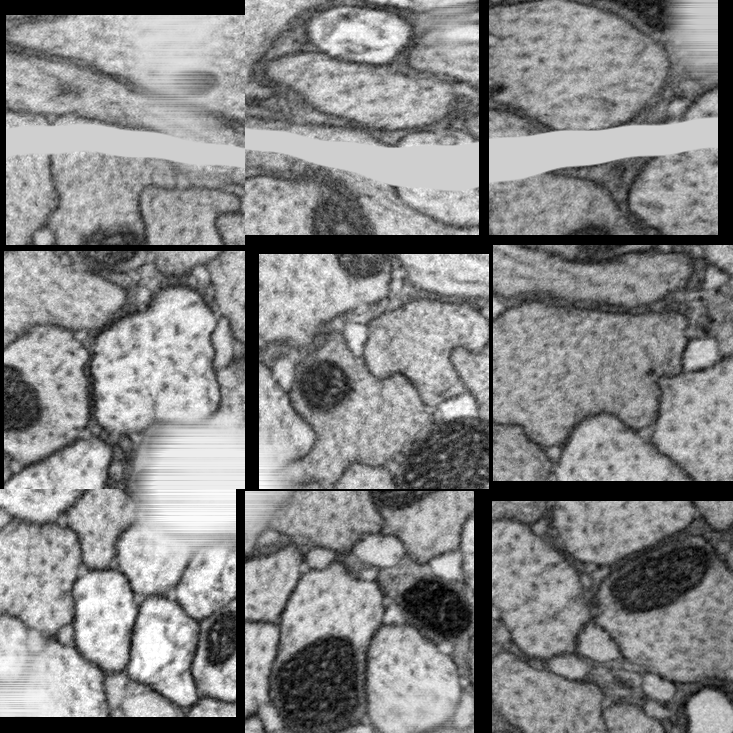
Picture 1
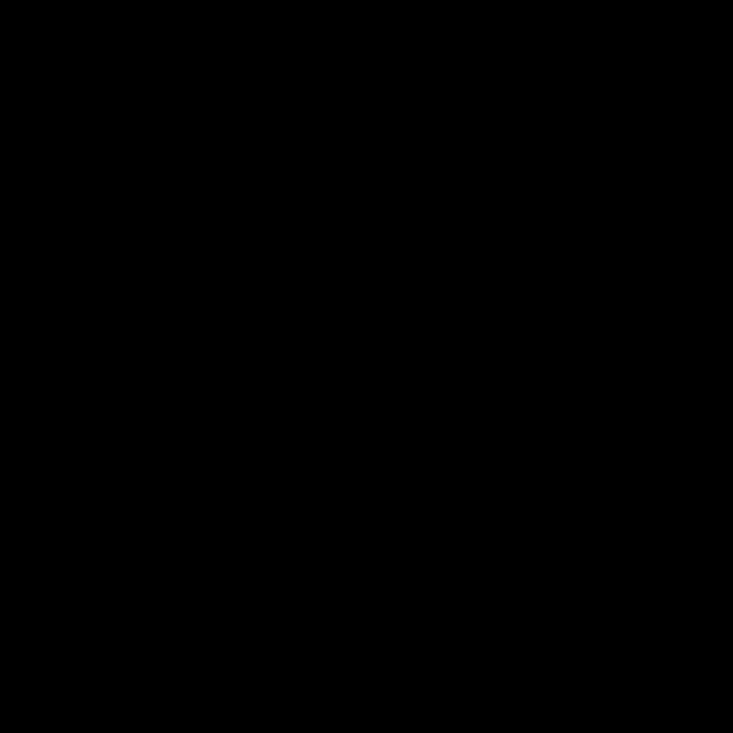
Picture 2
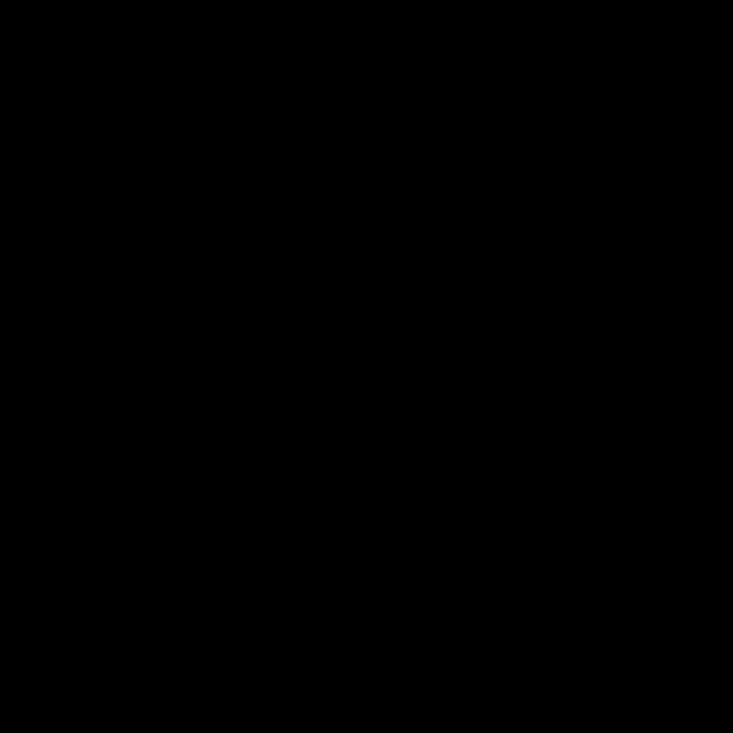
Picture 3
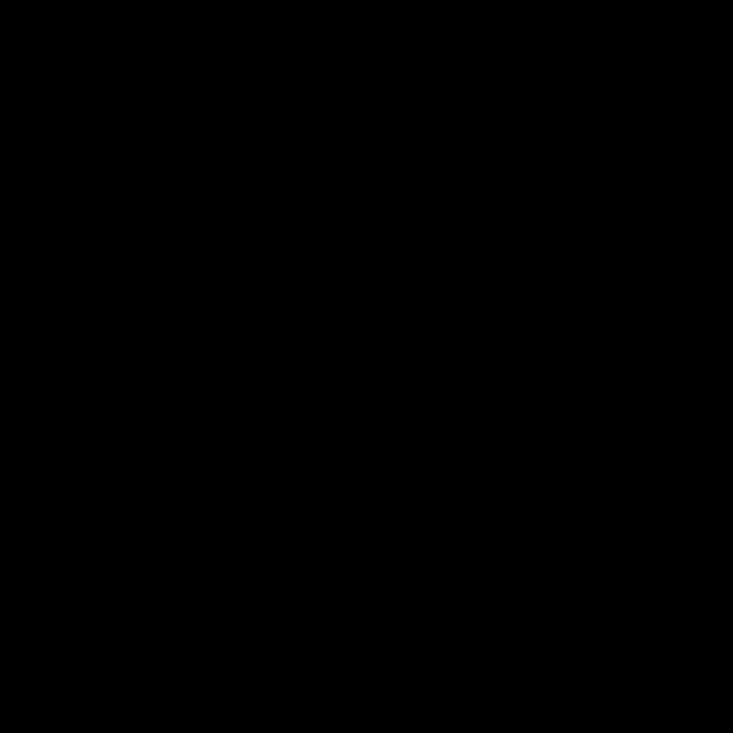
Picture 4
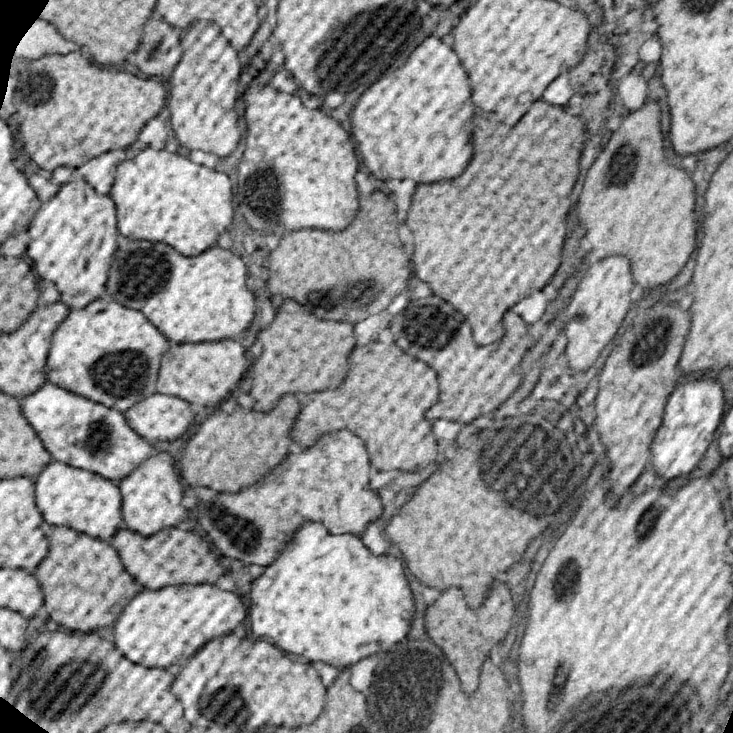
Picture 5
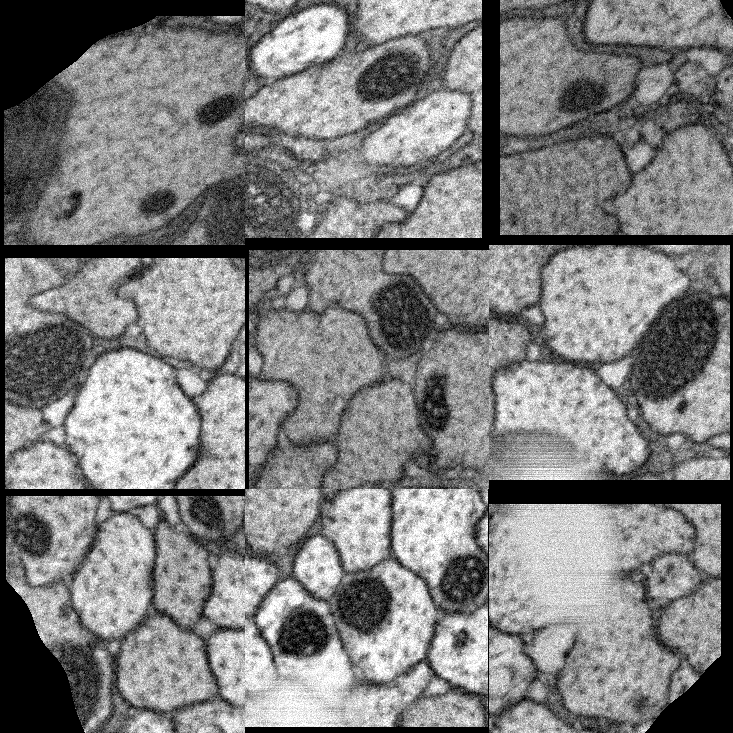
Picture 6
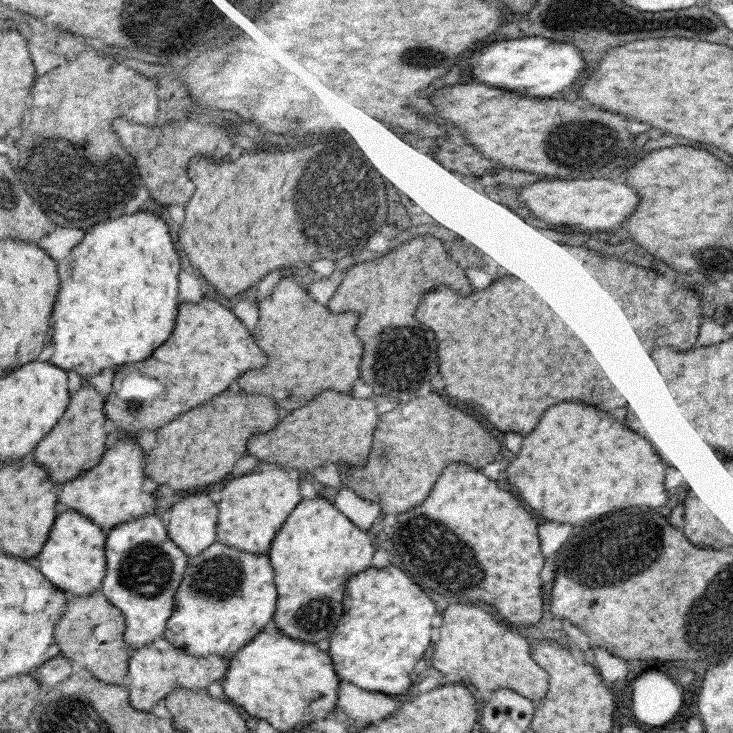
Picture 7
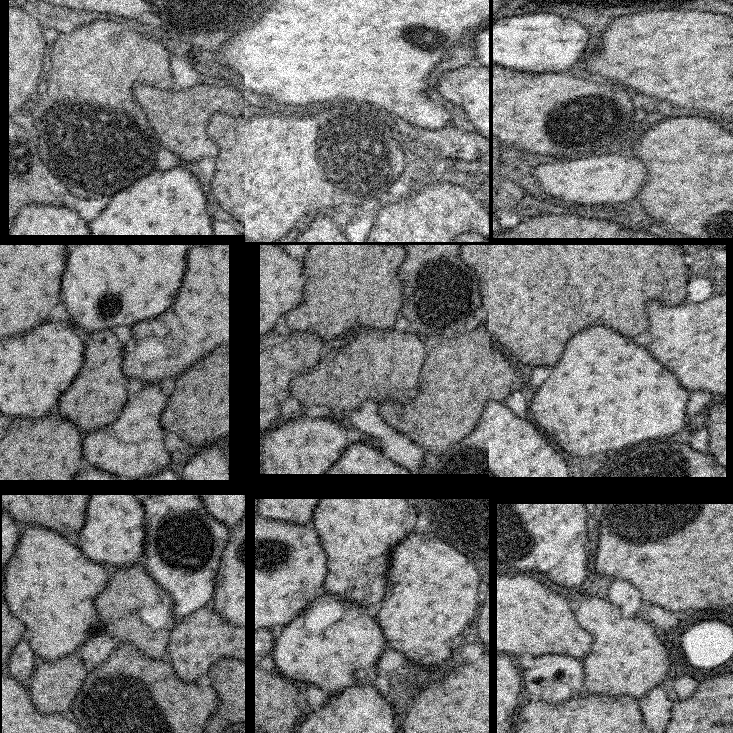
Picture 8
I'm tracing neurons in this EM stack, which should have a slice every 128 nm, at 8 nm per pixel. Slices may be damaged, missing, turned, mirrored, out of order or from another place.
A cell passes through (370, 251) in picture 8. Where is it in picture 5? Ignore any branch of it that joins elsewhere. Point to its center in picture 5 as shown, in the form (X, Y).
(384, 395)

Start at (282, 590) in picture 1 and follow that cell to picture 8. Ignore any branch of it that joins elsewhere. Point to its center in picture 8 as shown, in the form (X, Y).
(296, 457)

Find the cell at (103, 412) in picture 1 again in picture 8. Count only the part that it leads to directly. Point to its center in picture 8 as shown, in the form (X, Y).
(129, 250)

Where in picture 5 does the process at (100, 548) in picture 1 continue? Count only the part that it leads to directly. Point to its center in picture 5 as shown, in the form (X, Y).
(175, 552)

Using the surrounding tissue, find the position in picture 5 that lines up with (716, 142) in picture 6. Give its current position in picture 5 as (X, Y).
(577, 15)

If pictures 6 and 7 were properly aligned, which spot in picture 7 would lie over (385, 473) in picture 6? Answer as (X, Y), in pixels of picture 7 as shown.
(308, 479)

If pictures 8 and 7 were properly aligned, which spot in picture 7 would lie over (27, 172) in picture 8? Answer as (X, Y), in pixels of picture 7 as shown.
(5, 193)

